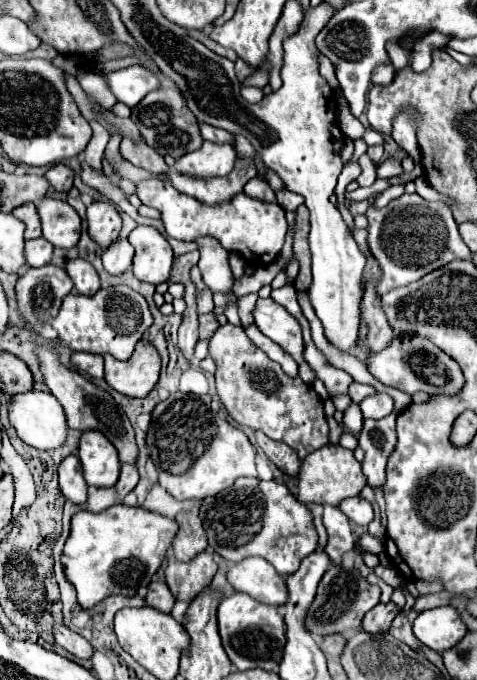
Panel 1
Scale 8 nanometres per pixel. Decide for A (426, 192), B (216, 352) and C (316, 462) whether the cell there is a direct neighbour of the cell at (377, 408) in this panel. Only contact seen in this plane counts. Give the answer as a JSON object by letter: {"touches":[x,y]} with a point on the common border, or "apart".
{"A":"apart","B":"apart","C":"apart"}

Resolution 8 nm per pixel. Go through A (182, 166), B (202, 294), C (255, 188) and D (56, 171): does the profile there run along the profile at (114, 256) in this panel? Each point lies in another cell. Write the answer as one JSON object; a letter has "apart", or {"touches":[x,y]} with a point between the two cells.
{"A":"apart","B":"apart","C":"apart","D":"apart"}

